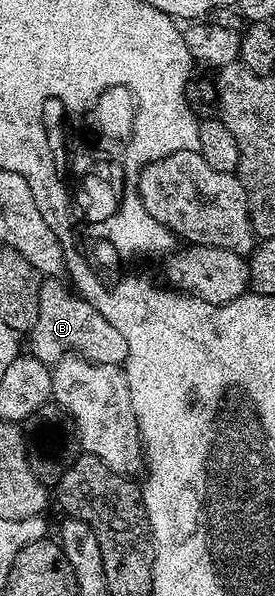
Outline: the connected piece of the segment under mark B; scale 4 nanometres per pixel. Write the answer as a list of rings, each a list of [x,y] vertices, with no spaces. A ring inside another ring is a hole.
[[[44,279],[37,295],[37,323],[29,331],[31,337],[30,356],[36,357],[45,366],[53,367],[68,355],[84,357],[94,365],[122,366],[127,359],[125,335],[70,288],[68,290],[59,279]]]

